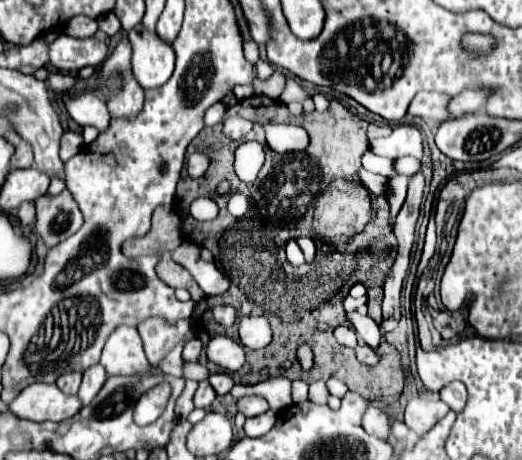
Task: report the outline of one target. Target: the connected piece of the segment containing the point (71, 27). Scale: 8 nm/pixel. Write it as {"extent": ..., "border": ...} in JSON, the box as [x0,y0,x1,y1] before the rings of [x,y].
{"extent":[65,17,97,37],"border":[[[73,17],[65,25],[65,33],[71,37],[93,37],[97,33],[97,21],[89,17]]]}

